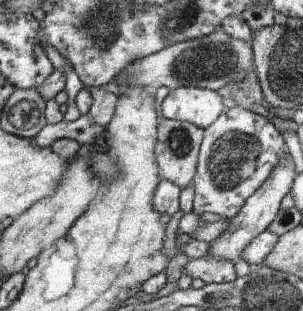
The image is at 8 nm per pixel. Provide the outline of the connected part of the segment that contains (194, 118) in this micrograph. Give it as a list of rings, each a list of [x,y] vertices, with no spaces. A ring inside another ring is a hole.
[[[181,87],[171,90],[162,103],[162,116],[169,120],[188,122],[205,130],[221,115],[227,102],[215,90]]]

